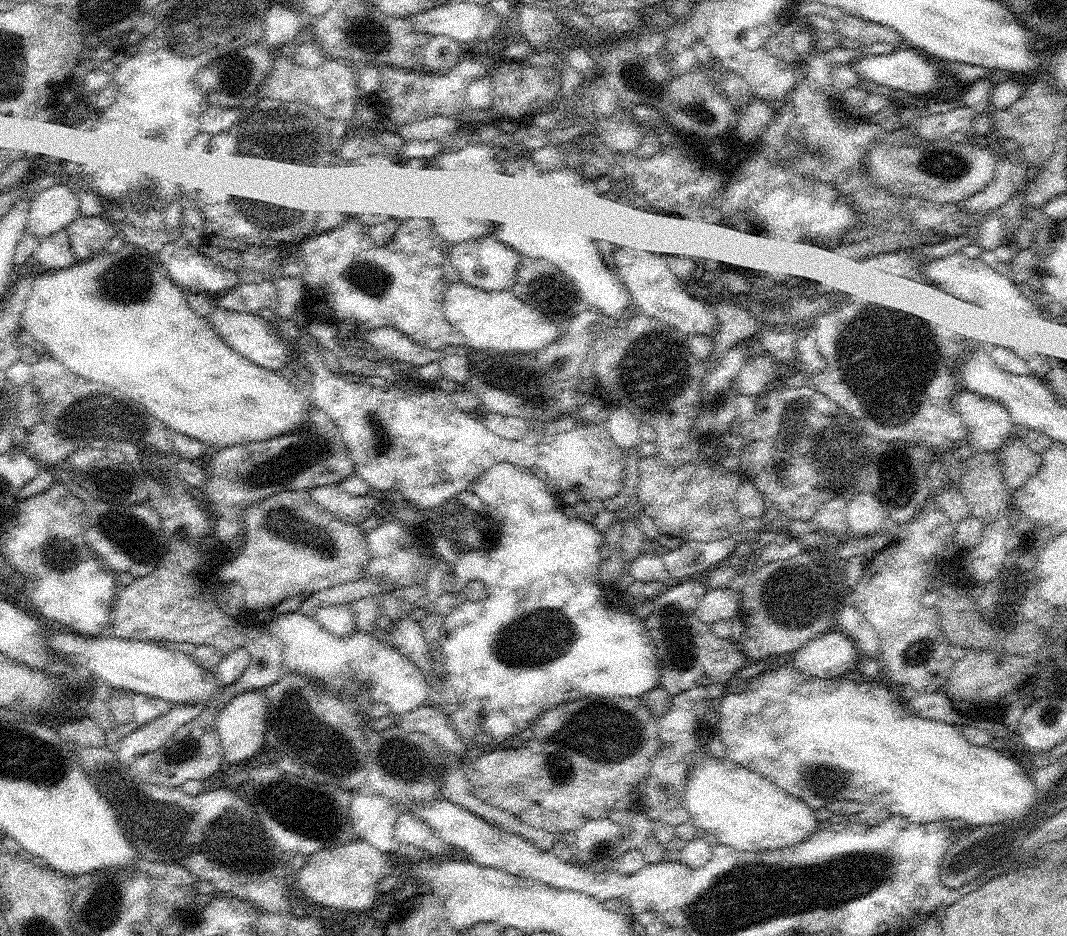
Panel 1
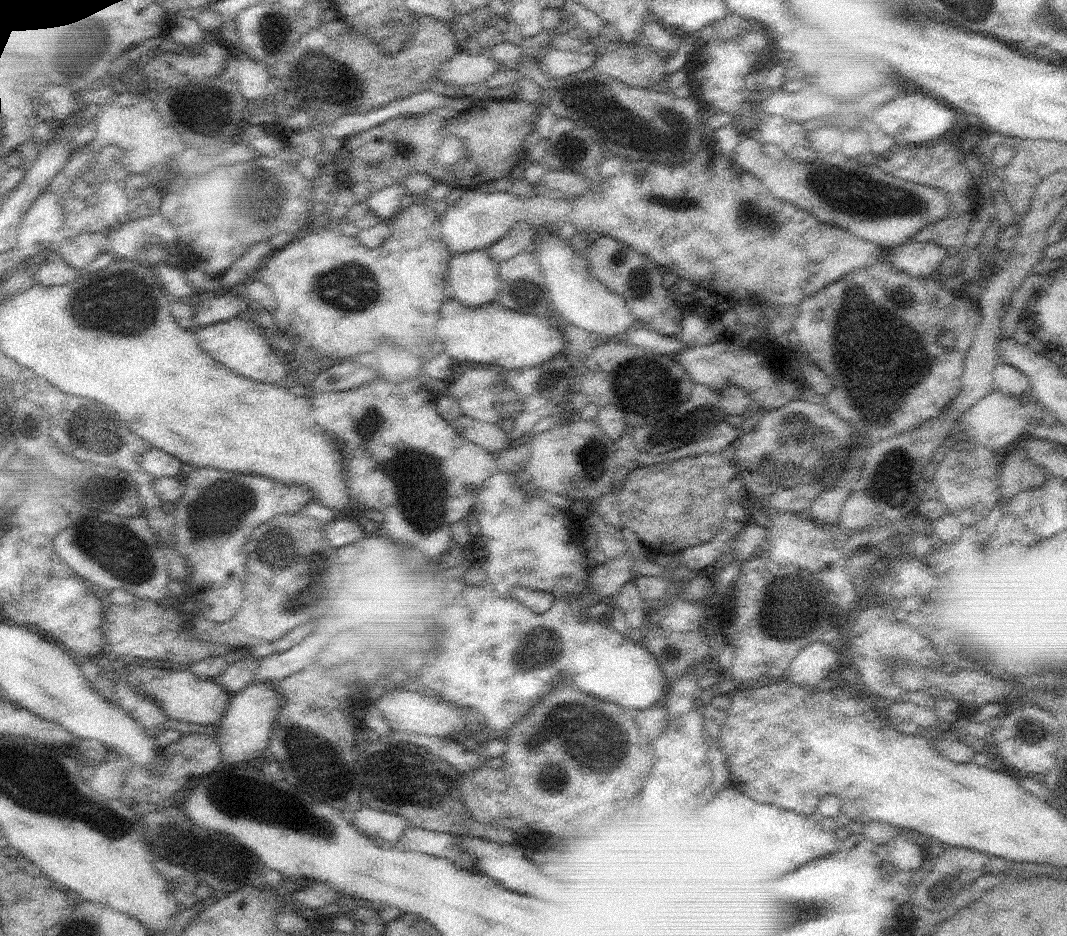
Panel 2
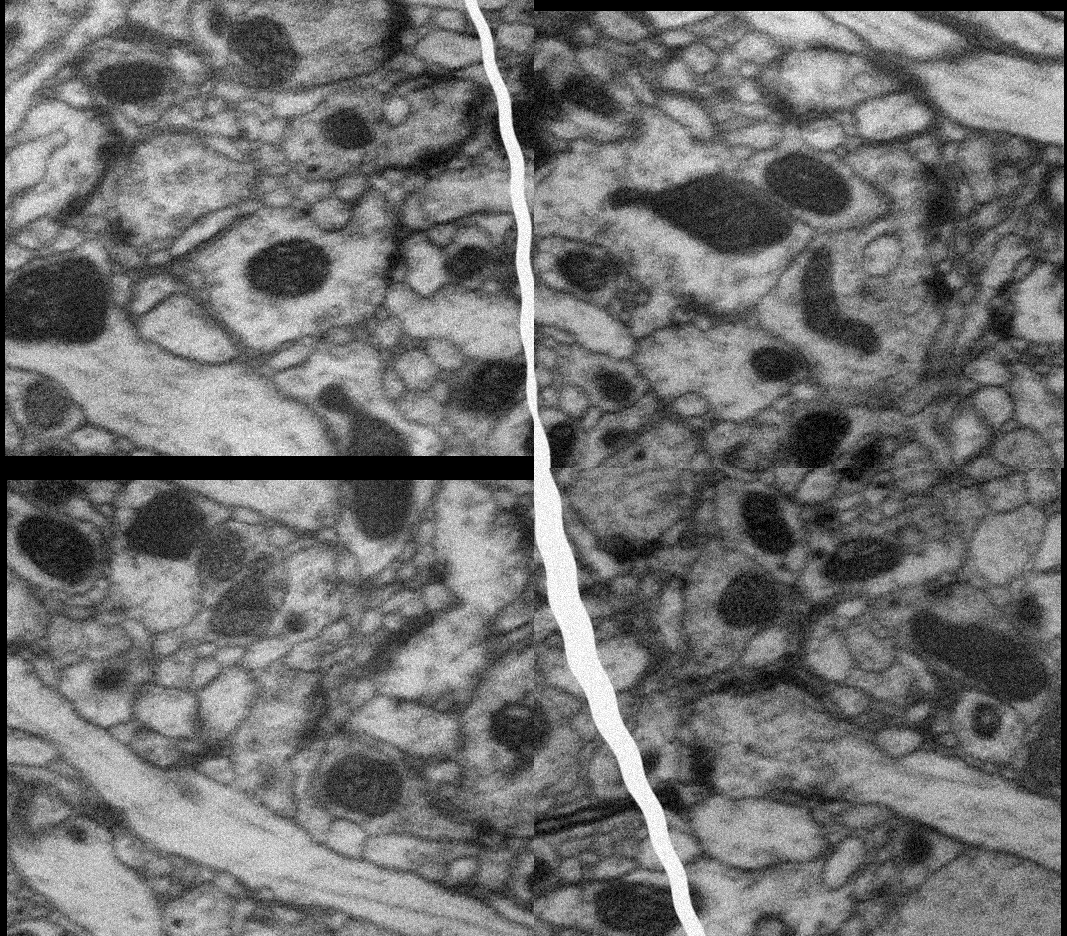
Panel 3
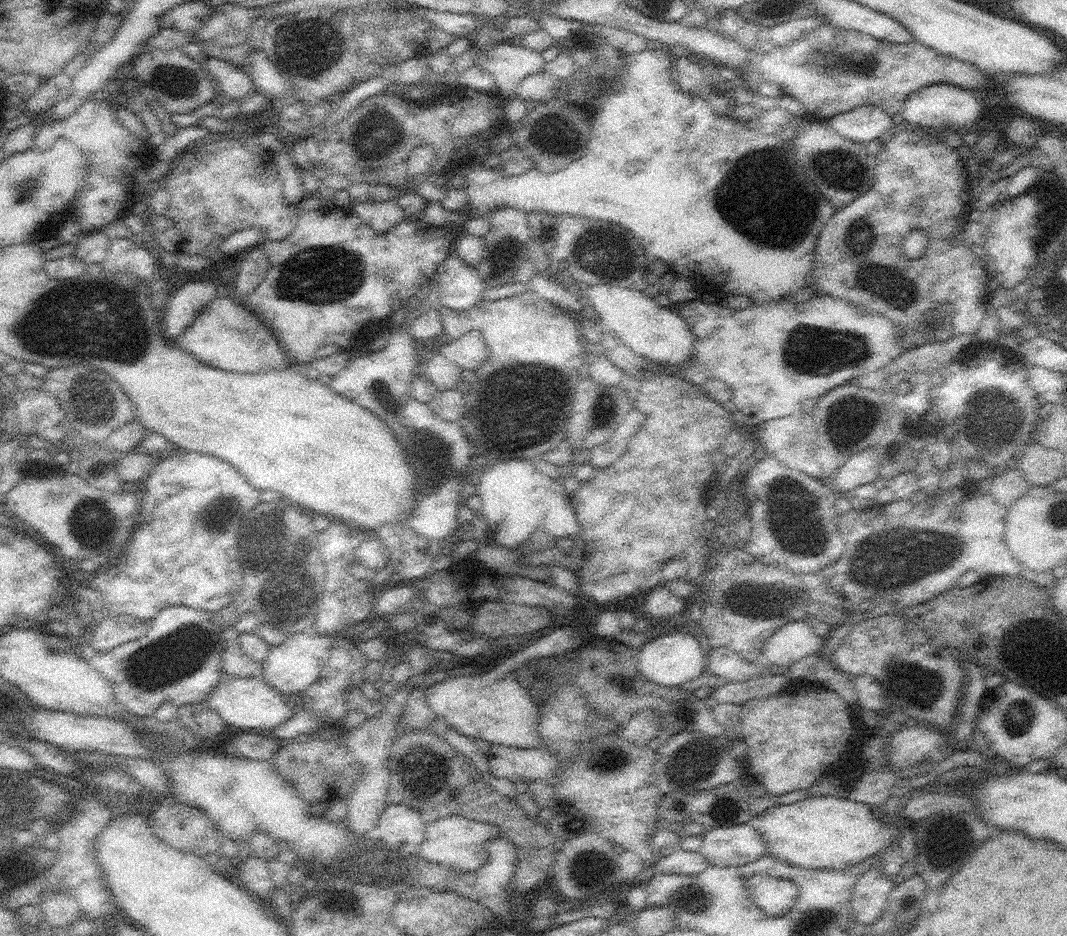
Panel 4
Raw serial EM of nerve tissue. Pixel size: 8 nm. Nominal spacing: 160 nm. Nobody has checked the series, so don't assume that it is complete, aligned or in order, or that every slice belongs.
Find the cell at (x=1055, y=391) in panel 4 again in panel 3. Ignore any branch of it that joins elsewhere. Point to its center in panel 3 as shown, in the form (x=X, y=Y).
(x=992, y=403)

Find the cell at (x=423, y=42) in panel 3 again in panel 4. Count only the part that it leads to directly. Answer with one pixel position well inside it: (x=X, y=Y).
(x=511, y=64)

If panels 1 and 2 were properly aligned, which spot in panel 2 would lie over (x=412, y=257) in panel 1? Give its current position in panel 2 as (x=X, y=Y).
(x=403, y=264)

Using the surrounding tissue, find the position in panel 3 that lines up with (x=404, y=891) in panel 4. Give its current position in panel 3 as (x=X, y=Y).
(x=351, y=912)

